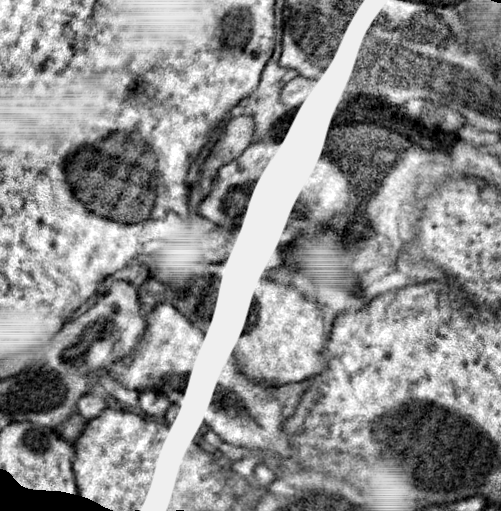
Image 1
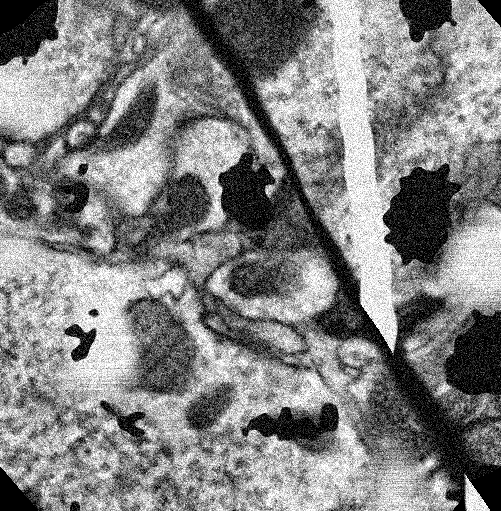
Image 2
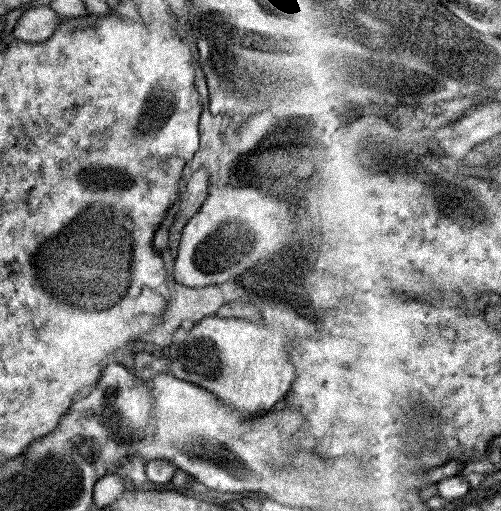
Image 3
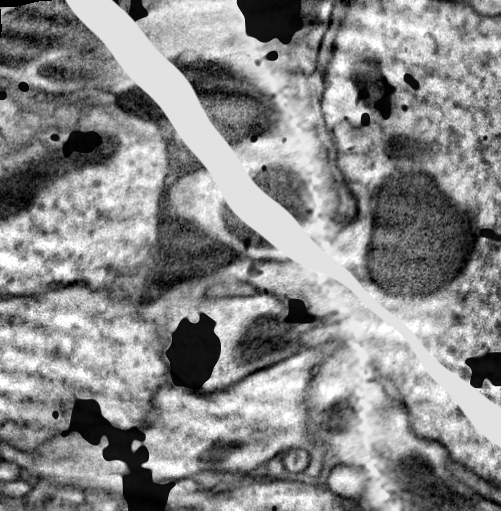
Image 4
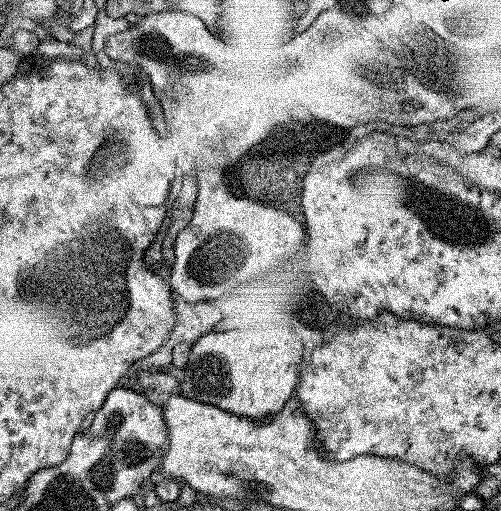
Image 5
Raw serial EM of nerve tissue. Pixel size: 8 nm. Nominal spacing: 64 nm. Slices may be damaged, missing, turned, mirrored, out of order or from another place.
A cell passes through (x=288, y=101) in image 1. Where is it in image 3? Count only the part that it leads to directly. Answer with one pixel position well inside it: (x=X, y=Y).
(x=244, y=132)

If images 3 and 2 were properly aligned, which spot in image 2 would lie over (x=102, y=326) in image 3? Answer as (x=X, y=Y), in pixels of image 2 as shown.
(x=124, y=288)

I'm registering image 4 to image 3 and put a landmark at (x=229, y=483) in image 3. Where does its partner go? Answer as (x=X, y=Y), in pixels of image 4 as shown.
(x=227, y=465)

